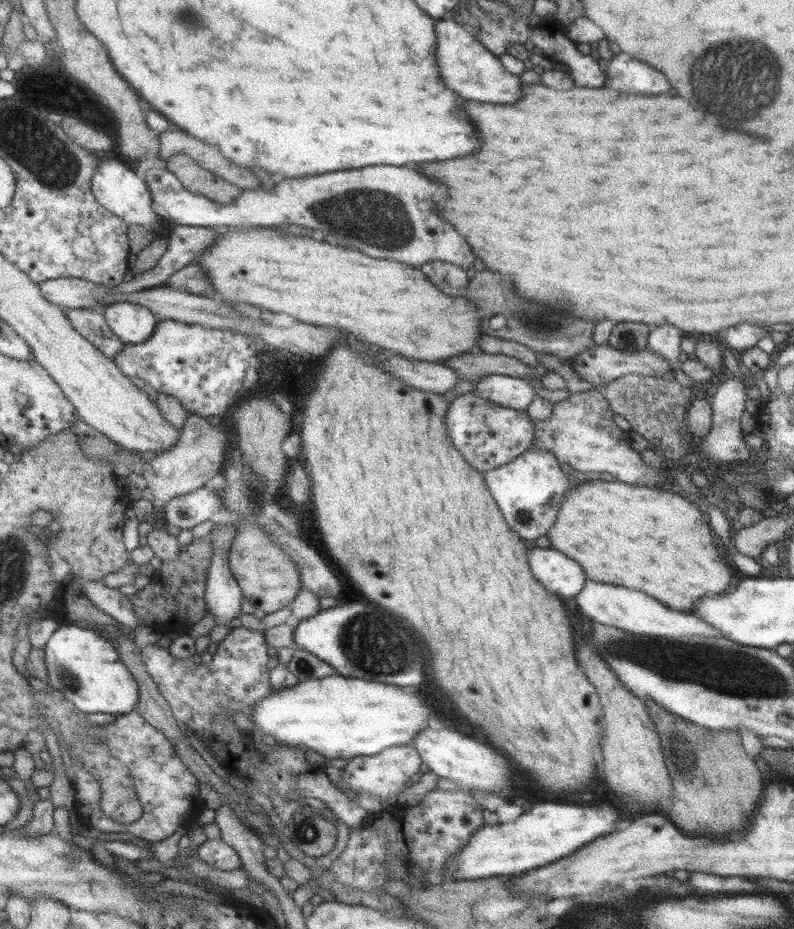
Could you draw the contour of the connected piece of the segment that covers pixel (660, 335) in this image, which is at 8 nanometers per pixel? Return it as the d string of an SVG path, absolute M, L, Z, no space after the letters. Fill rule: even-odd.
M663 324L655 330L650 330L648 334L648 339L646 342L647 349L659 356L662 356L672 368L674 375L671 377L674 381L682 385L683 387L692 390L692 386L695 381L692 381L690 378L687 378L680 369L679 354L681 350L679 349L679 340L681 336L684 336L684 333L669 324Z

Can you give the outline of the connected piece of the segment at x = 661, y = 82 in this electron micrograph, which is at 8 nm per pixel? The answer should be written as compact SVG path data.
M629 54L608 60L604 75L604 86L619 94L663 94L669 90L669 82L659 70L629 58Z

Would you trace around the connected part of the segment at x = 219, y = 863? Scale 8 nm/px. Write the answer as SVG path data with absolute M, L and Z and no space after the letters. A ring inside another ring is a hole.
M206 839L197 846L196 855L210 867L219 870L228 871L242 866L235 850L221 839Z

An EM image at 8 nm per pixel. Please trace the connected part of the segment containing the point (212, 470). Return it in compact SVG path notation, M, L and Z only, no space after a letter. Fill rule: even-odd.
M189 413L179 431L180 436L174 445L157 454L148 464L143 464L141 476L146 480L146 487L153 496L151 503L154 512L163 510L169 499L203 487L207 480L221 471L228 452L230 430L225 424L221 427L211 426L205 417Z

